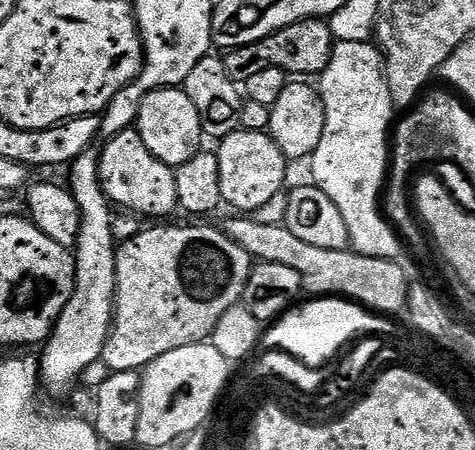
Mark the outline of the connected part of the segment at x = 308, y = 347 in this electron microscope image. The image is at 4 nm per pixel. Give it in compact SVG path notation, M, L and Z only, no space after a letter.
M309 299L302 309L290 308L280 319L268 326L273 337L266 337L269 345L285 345L285 349L293 349L297 357L305 357L305 361L325 361L349 333L357 333L357 329L369 329L369 325L377 325L377 317L369 321L368 308L349 299Z

